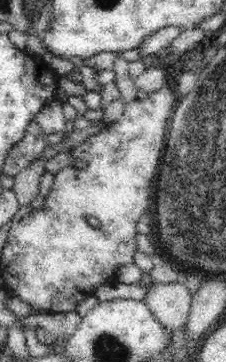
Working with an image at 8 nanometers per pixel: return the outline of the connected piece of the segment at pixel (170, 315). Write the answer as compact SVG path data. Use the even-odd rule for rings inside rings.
M154 284L143 294L149 313L163 327L163 331L171 334L185 325L191 298L183 284Z

